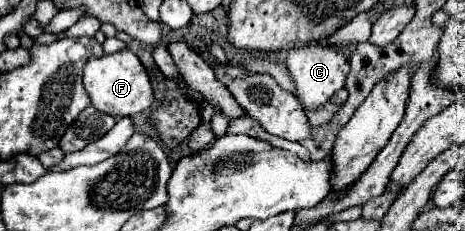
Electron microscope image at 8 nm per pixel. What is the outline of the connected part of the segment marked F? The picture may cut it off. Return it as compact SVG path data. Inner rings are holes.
M129 49L103 57L89 57L83 73L83 85L91 99L91 105L101 109L101 113L109 113L113 117L131 117L153 105L149 75L137 55L133 55Z

